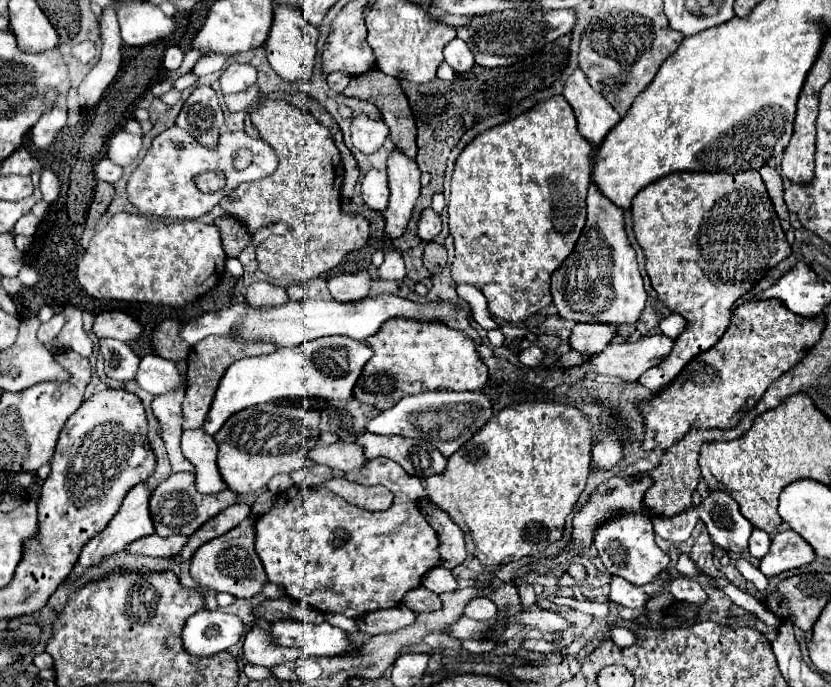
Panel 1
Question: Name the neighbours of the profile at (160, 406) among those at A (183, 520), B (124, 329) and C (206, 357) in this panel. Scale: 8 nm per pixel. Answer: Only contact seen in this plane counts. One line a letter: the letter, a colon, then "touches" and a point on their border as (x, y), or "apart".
A: touches (184, 471)
B: apart
C: touches (182, 410)

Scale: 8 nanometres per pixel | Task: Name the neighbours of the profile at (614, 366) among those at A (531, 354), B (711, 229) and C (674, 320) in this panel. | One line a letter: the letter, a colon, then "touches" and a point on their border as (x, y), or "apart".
A: apart
B: touches (660, 362)
C: touches (665, 334)

